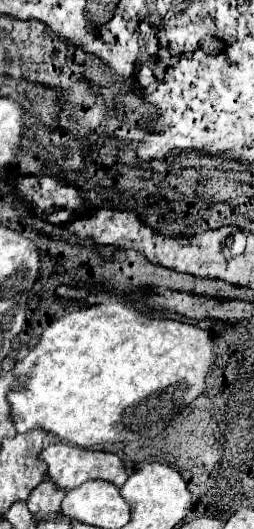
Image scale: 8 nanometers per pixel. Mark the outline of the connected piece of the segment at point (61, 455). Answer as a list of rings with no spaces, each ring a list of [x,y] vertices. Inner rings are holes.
[[[54,443],[54,445],[46,447],[46,449],[42,449],[38,459],[48,465],[50,481],[56,485],[56,489],[62,489],[62,491],[72,491],[72,489],[76,489],[82,483],[92,481],[92,479],[110,481],[120,489],[124,485],[126,477],[128,477],[118,455],[104,453],[104,451],[82,451],[80,447],[72,447],[68,443]]]

